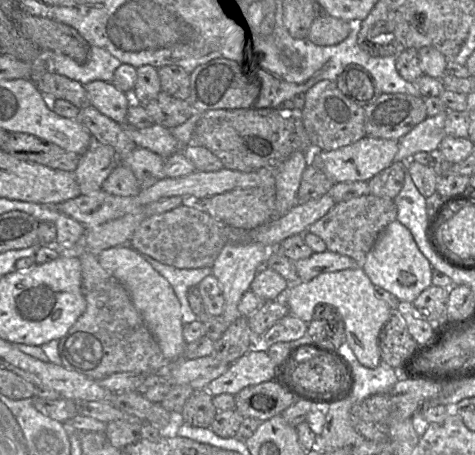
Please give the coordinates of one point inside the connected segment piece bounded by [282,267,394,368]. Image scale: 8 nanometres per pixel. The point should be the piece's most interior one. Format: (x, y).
(350, 292)

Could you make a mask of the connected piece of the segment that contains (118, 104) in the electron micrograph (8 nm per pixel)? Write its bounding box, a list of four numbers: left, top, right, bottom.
[84,80,132,124]

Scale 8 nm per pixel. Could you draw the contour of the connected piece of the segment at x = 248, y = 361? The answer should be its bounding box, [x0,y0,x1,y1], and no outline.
[206,346,275,396]

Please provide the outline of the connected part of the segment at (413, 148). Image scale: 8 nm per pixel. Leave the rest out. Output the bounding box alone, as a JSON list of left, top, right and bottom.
[394,112,447,162]

